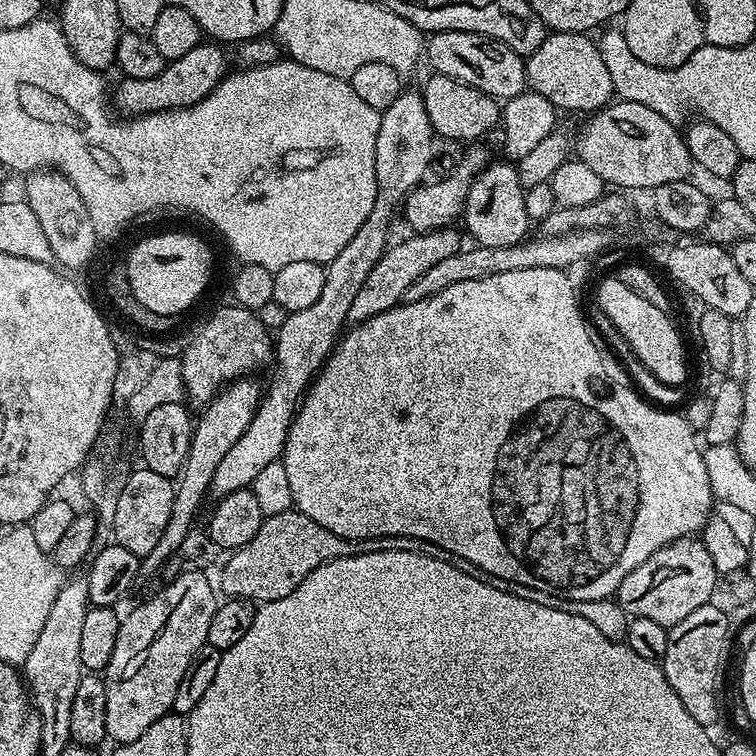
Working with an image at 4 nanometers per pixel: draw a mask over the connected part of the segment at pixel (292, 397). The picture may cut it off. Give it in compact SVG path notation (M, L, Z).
M417 89L401 91L398 98L381 113L375 142L374 206L354 237L326 266L324 286L318 300L307 308L289 313L286 321L275 331L275 370L270 384L268 388L266 386L259 409L246 433L242 434L233 449L222 458L221 465L214 470L209 488L213 499L220 499L234 490L251 487L258 473L283 455L289 428L305 392L336 346L359 287L388 247L394 212L399 211L408 193L427 177L425 174L434 154L434 142L436 135L427 117L423 93Z

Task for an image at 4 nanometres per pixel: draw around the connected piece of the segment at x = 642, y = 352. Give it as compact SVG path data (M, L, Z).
M608 274L597 286L596 304L598 311L606 314L610 322L614 322L618 334L626 338L630 350L634 350L642 366L646 366L646 370L650 370L650 374L654 374L658 382L669 384L672 388L684 386L688 380L688 352L684 349L684 340L669 313L658 310L658 306L651 302L646 302L642 294L634 294L634 290L629 290L624 283L618 282L614 274Z

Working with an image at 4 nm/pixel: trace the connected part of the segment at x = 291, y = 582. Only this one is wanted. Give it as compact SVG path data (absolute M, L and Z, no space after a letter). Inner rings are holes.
M291 510L282 514L274 514L264 519L262 526L258 530L258 534L254 534L254 538L250 538L250 542L246 542L246 546L235 549L229 555L232 557L225 562L224 569L220 572L220 584L218 580L218 588L225 597L238 600L263 602L265 600L286 598L286 594L298 590L298 585L302 582L302 578L306 578L306 574L318 570L318 566L322 566L331 560L337 560L343 556L355 556L358 548L362 552L410 550L411 552L426 554L427 556L441 555L440 548L434 546L434 542L426 542L418 538L406 538L405 536L383 536L382 538L374 538L373 540L362 540L357 544L355 540L347 540L338 534L330 534L330 530L326 530L326 526L318 526L318 522L314 522L314 518L306 518L306 514Z

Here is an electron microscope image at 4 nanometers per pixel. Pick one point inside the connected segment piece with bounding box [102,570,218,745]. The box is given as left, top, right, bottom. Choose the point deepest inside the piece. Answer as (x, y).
(156, 641)

